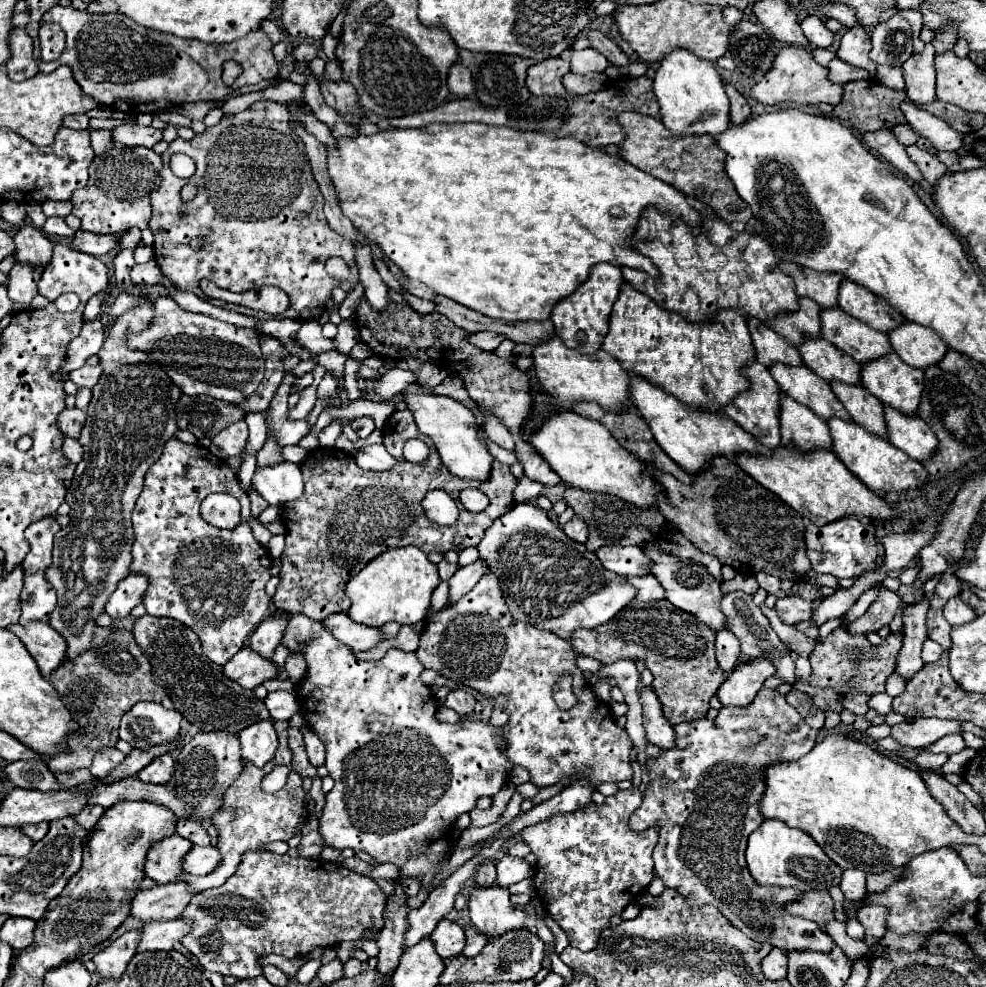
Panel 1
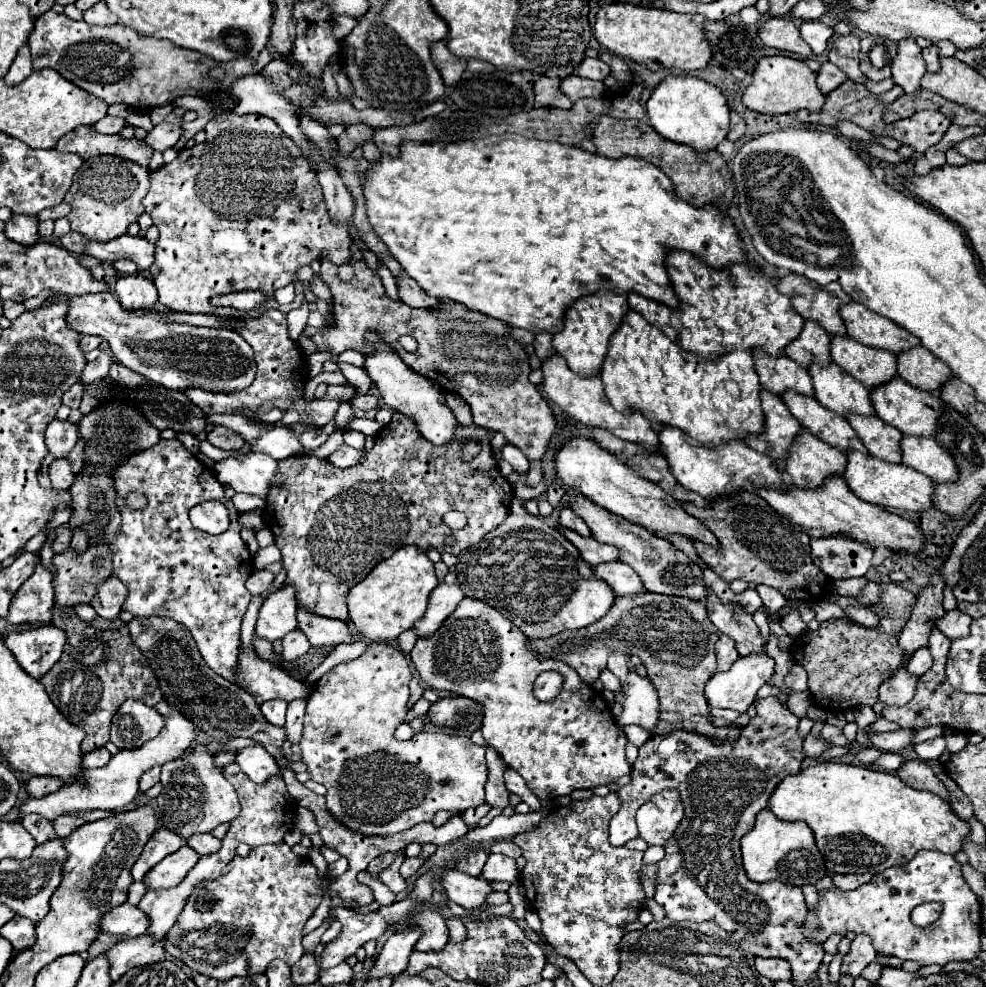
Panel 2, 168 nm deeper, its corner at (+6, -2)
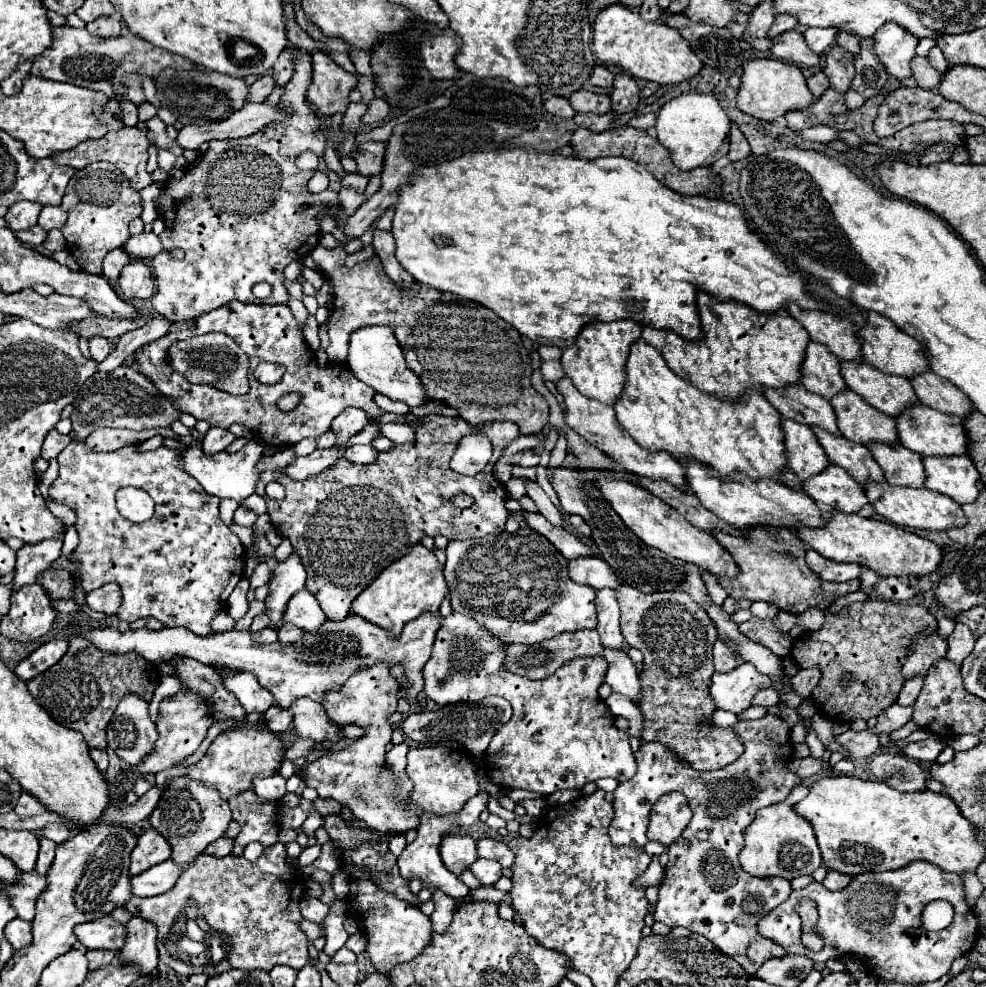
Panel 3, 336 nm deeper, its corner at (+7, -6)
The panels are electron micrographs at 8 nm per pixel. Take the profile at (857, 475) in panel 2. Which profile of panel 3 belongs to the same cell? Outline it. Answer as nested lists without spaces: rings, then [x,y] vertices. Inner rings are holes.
[[[866,481],[862,487],[870,505],[876,509],[876,513],[894,525],[902,525],[902,527],[906,525],[906,527],[928,529],[928,531],[946,531],[956,525],[958,527],[966,525],[966,517],[960,505],[938,491],[932,491],[926,487],[902,487],[902,485],[896,487],[888,483],[876,483],[876,481]]]

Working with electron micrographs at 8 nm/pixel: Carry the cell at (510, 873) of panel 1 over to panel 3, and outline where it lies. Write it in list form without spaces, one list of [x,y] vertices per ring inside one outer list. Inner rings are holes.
[[[478,859],[470,871],[482,885],[494,885],[502,877],[502,867],[494,859]]]

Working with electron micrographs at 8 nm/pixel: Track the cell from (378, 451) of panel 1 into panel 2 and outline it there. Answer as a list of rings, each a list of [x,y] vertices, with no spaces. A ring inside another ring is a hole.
[[[367,437],[367,443],[365,443],[365,449],[363,449],[363,451],[357,451],[357,449],[353,449],[353,447],[347,447],[347,445],[341,445],[337,451],[331,453],[331,457],[329,457],[327,461],[331,461],[331,465],[341,467],[341,469],[353,467],[353,465],[357,465],[357,463],[361,461],[361,457],[363,457],[371,447],[373,447],[373,439],[371,439],[371,437]]]

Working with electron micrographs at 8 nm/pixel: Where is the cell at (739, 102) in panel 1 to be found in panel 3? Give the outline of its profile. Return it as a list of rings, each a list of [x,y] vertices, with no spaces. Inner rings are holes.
[[[732,125],[732,131],[730,131],[730,151],[728,151],[728,159],[730,161],[740,161],[744,159],[746,155],[750,155],[750,145],[746,141],[746,137],[742,135],[742,131]]]

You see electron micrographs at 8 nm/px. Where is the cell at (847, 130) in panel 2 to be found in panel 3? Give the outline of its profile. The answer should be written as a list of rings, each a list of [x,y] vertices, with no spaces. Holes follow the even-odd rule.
[[[818,125],[818,127],[810,127],[806,131],[800,131],[798,135],[804,137],[804,139],[808,139],[808,141],[830,143],[830,141],[834,141],[834,139],[840,137],[840,131],[834,129],[834,127],[828,127],[828,125]]]

